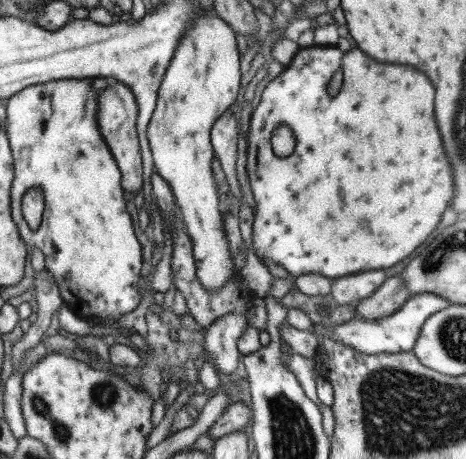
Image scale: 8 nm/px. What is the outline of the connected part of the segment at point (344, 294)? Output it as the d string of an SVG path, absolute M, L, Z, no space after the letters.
M371 270L337 277L330 283L330 295L338 305L355 304L371 295L385 281L381 270Z

